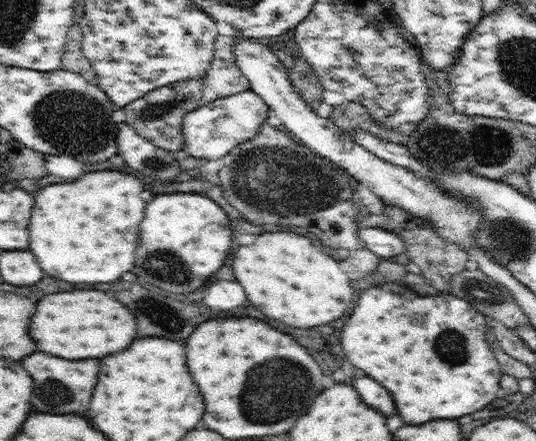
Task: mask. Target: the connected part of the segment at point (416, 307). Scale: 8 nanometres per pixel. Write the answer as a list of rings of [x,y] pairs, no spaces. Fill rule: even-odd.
[[[383,282],[361,294],[359,304],[345,322],[341,344],[351,364],[391,392],[403,420],[417,424],[435,418],[461,418],[495,400],[501,372],[498,360],[485,339],[487,326],[486,316],[467,300],[450,293],[423,298],[402,282]]]

